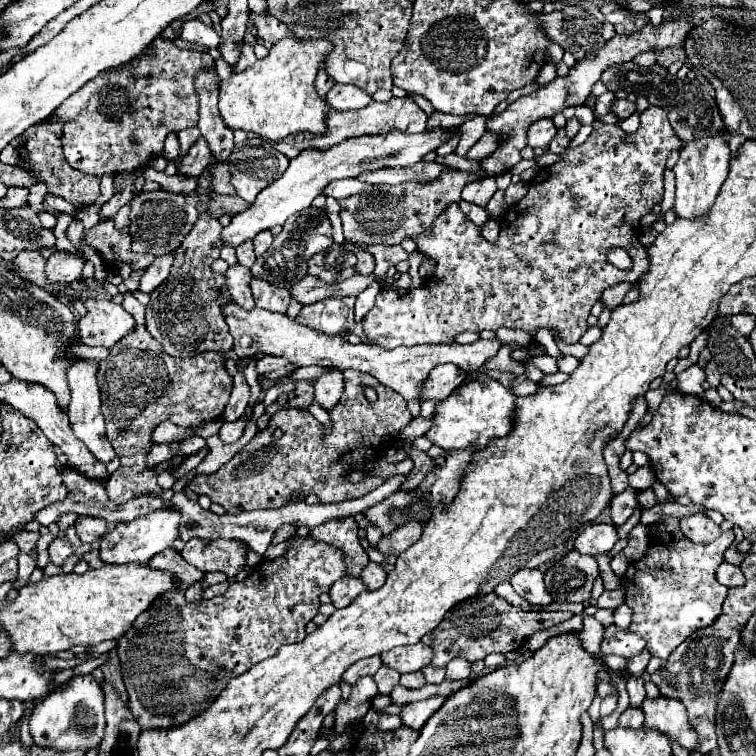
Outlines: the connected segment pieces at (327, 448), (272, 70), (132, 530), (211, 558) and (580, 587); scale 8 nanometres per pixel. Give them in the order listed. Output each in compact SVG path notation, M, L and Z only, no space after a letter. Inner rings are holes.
M344 371L344 393L342 399L334 409L328 411L332 427L326 429L320 421L316 421L314 415L310 415L304 409L280 409L270 417L268 427L258 429L254 439L244 445L242 451L238 451L226 465L222 465L216 473L210 475L196 475L188 487L194 489L194 493L202 495L206 493L212 503L218 503L226 509L226 513L242 513L242 511L256 511L256 509L280 509L282 505L290 505L294 501L306 499L310 493L318 495L320 503L338 503L346 499L356 499L366 495L368 491L376 489L384 479L382 477L372 477L364 475L360 481L352 481L350 473L362 471L366 473L372 463L380 461L386 455L386 449L396 449L400 443L400 433L402 429L412 421L412 415L408 411L406 401L394 393L388 387L382 387L376 379L372 379L366 373L358 371ZM360 385L370 385L378 393L378 401L370 403L364 395ZM280 429L282 437L276 439L274 431Z
M282 39L274 43L268 55L248 67L244 73L234 73L228 81L220 81L220 115L230 129L244 129L268 141L284 139L294 133L324 133L326 113L330 105L318 97L314 79L318 69L330 55L332 43L326 39Z
M162 507L142 517L136 517L134 521L116 523L116 527L110 533L106 533L106 537L100 541L102 561L104 563L146 563L152 555L164 551L166 547L172 547L172 543L178 539L180 517L182 513L174 513L174 509L170 507Z
M190 539L180 551L182 557L200 571L222 571L228 577L236 577L246 567L248 545L244 541L198 541Z
M570 551L544 573L546 589L550 591L554 603L588 603L592 583L598 577L600 569L596 559L578 551Z

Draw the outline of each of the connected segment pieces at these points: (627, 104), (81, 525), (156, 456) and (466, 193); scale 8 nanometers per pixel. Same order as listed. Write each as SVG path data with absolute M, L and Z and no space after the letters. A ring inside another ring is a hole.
M616 99L612 105L612 113L616 113L618 117L628 117L634 111L634 103L628 99Z
M80 517L74 523L74 529L82 543L94 543L106 533L106 521L98 519L98 517Z
M172 442L169 444L155 444L151 452L146 457L146 465L155 467L158 464L171 459L177 455L180 442Z
M484 177L478 181L470 181L464 189L462 189L462 199L474 205L484 207L488 203L488 199L496 193L496 183L494 177Z

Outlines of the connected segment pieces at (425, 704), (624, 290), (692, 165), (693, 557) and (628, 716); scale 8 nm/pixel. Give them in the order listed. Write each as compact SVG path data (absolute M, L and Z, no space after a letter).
M430 697L430 699L418 701L418 703L408 703L404 707L404 711L400 713L400 717L406 727L422 729L422 725L444 705L444 701L446 701L446 697Z
M618 283L618 285L610 287L610 289L606 289L606 293L602 293L600 299L604 301L606 307L614 309L614 307L618 307L622 303L622 299L628 295L628 291L632 287L638 287L638 283Z
M710 137L710 139L696 139L684 143L680 159L674 167L676 175L676 203L674 211L682 219L702 219L704 213L710 213L722 183L728 177L730 169L730 149L726 137Z
M662 519L658 541L650 541L646 557L628 565L624 575L626 605L634 611L630 631L646 639L648 651L654 657L668 659L668 655L694 631L712 625L722 613L722 601L728 595L728 587L716 581L716 569L724 561L724 551L734 541L732 529L710 545L692 543L682 535L676 519Z
M628 707L622 715L620 715L620 727L630 727L630 729L638 729L644 725L644 713L638 707Z

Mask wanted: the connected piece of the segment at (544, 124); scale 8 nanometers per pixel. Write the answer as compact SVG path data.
M538 119L528 129L528 147L548 149L554 135L556 135L556 127L554 127L552 119Z

